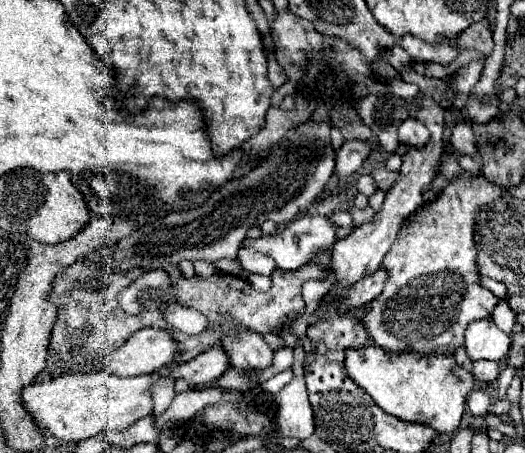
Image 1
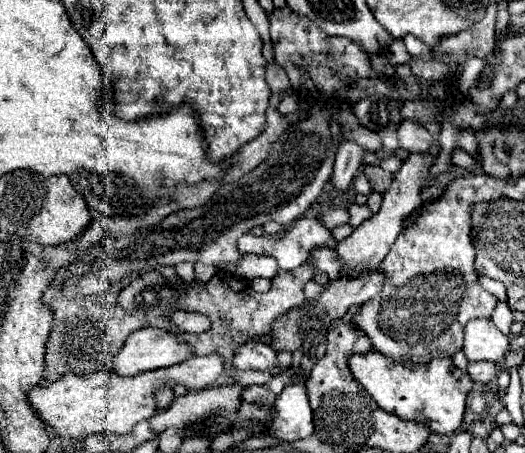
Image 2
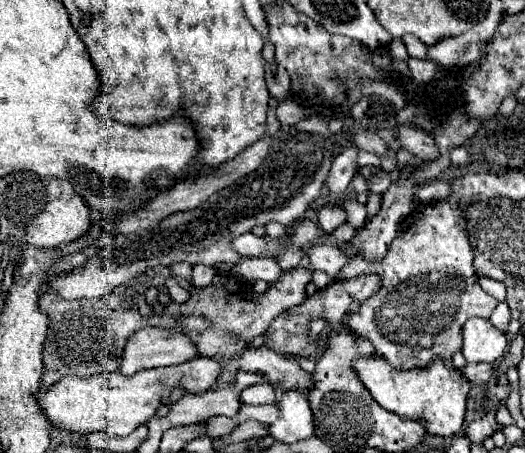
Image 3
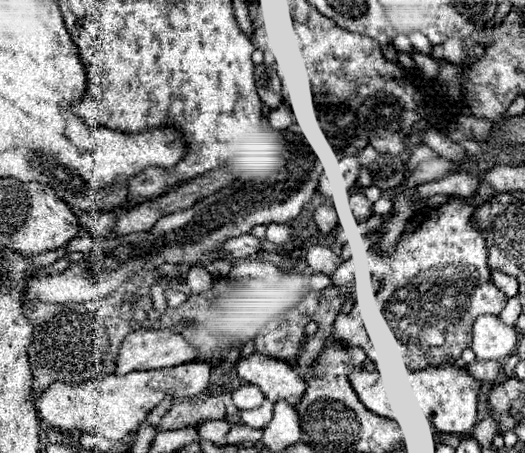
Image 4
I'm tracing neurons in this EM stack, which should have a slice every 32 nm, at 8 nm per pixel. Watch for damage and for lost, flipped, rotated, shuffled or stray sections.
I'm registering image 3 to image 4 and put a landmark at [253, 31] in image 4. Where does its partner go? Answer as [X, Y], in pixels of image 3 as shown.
[264, 27]

